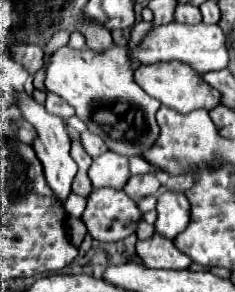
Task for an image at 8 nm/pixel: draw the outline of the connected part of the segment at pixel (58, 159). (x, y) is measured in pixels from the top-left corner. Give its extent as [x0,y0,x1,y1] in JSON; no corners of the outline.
[18,93,76,205]

